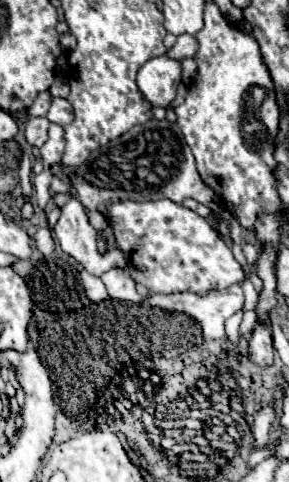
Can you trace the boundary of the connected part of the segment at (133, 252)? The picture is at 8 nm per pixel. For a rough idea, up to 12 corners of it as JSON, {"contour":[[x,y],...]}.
{"contour":[[169,198],[111,202],[125,272],[149,292],[245,276],[209,220]]}

